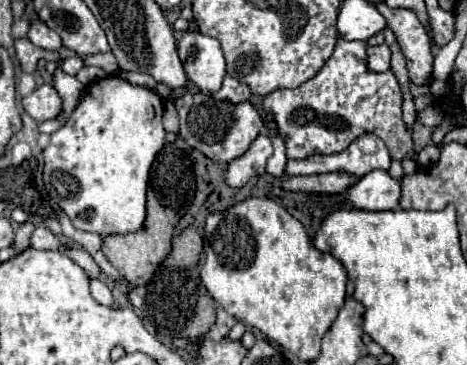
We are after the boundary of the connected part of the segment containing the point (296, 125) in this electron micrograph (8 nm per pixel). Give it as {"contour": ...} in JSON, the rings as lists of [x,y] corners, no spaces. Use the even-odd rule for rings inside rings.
{"contour":[[[338,39],[332,57],[328,59],[328,63],[324,63],[324,67],[312,79],[308,79],[306,83],[302,83],[296,89],[276,89],[276,91],[268,93],[262,101],[262,105],[264,105],[264,115],[272,115],[274,123],[278,127],[278,135],[284,139],[288,159],[306,159],[316,153],[320,153],[320,155],[340,153],[358,135],[364,135],[364,133],[378,135],[386,143],[392,159],[400,161],[412,151],[412,137],[402,121],[400,85],[392,71],[386,71],[386,73],[368,71],[366,43],[362,43],[362,41]]]}

